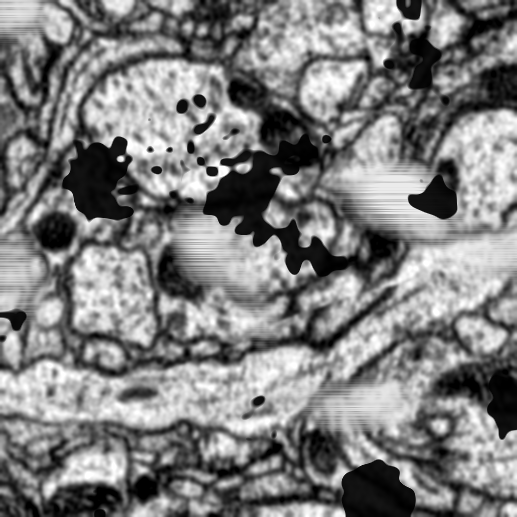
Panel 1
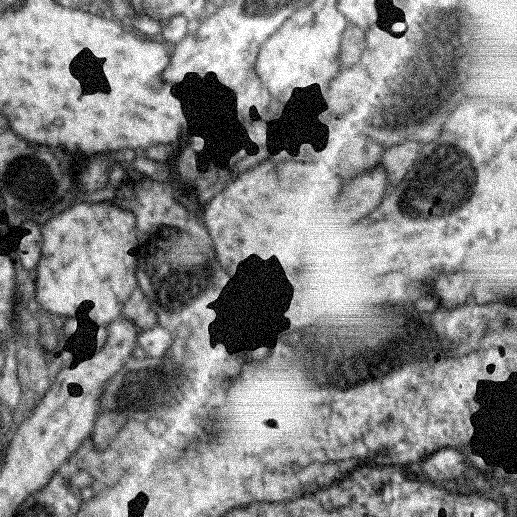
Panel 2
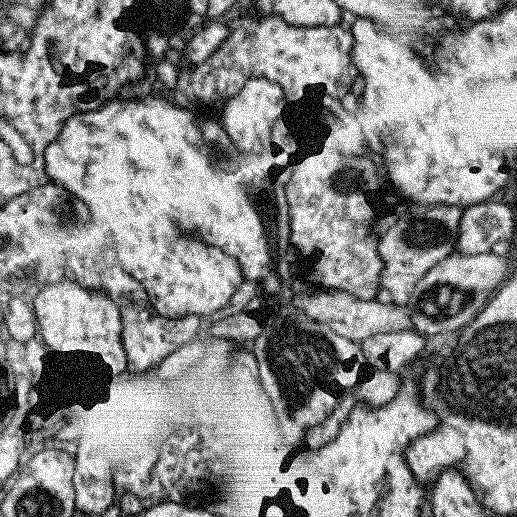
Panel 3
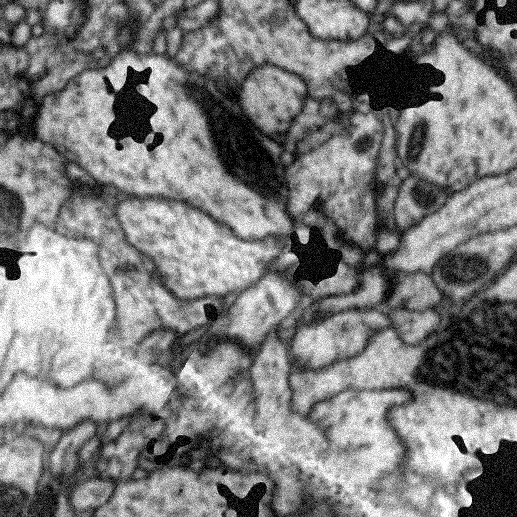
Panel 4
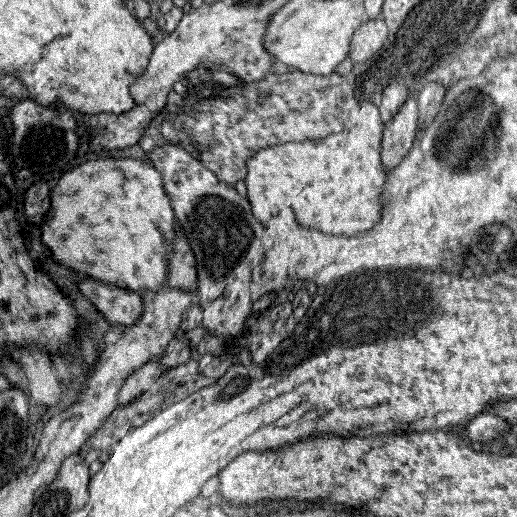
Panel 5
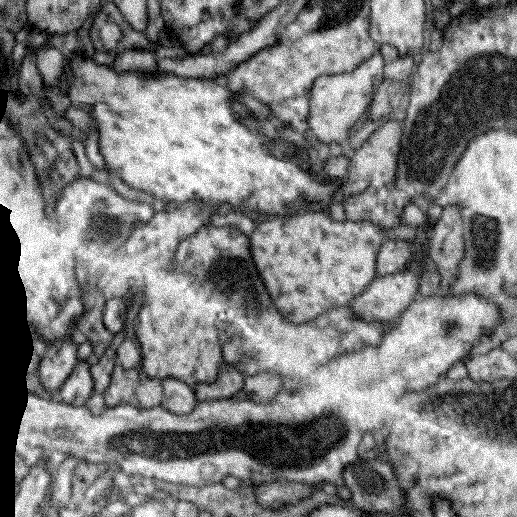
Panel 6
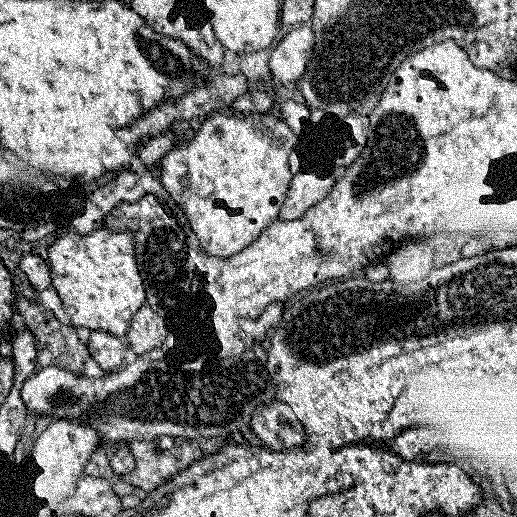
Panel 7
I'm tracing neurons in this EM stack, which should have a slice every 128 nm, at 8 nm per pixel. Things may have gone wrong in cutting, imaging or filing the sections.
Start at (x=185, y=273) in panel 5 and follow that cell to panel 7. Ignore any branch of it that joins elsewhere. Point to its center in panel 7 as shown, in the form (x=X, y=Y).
(x=147, y=330)

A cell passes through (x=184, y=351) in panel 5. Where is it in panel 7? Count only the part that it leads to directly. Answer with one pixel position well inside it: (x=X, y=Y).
(x=123, y=462)

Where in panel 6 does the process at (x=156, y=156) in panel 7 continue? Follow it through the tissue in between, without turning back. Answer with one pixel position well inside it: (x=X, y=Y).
(x=242, y=221)

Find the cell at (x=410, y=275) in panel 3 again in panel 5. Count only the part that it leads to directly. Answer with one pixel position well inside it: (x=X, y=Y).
(x=430, y=100)

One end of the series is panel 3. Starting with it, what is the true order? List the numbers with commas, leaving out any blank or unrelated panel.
3, 4, 1, 6, 7, 2, 5

